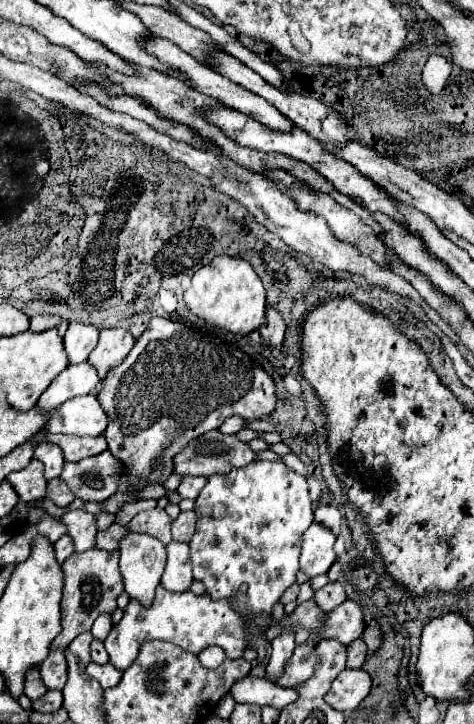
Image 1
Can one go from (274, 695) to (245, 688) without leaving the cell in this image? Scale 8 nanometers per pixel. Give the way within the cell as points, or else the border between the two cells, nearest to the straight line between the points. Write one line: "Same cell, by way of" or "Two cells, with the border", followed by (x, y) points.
Same cell, by way of (260, 693)

